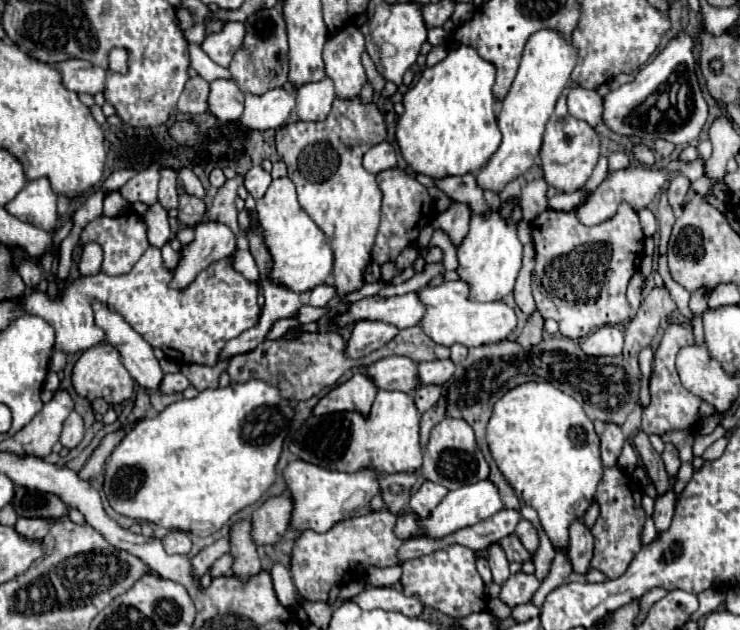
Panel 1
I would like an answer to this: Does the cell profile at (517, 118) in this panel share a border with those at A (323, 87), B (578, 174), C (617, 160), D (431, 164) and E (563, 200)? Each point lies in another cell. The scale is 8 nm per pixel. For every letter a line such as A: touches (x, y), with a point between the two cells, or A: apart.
A: apart
B: touches (544, 130)
C: apart
D: touches (499, 143)
E: apart

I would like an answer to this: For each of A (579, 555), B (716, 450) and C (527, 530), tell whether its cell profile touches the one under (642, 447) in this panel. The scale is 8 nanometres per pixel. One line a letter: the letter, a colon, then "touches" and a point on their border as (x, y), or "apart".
A: apart
B: apart
C: apart

